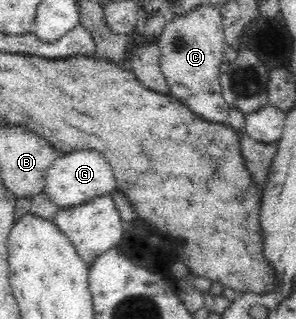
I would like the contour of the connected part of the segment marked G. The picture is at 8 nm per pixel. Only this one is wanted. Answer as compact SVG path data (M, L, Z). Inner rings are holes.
M75 150L75 152L59 153L45 175L43 191L61 208L82 203L97 195L112 194L116 190L111 166L107 164L103 154L97 150Z

